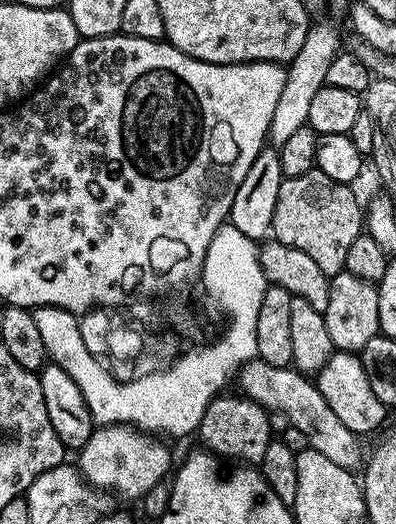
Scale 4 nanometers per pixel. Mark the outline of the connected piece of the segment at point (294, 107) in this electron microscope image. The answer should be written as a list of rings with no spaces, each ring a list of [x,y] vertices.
[[[324,25],[322,27],[311,26],[307,33],[307,39],[302,49],[296,54],[287,68],[287,81],[283,86],[282,94],[278,99],[278,105],[274,105],[274,117],[270,121],[268,139],[273,144],[280,146],[285,144],[294,134],[295,130],[307,126],[310,113],[311,100],[318,89],[324,87],[327,70],[334,57],[340,53],[342,47],[341,36],[334,29]]]

